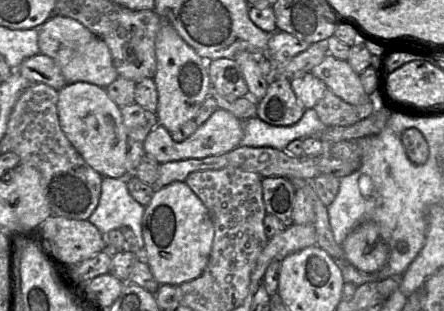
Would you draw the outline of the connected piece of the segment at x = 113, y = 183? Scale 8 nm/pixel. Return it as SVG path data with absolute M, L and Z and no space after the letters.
M103 177L98 205L88 218L101 234L128 227L135 237L135 246L129 251L143 258L142 217L145 207L129 193L127 182L121 178Z

